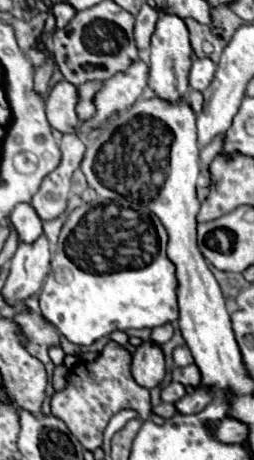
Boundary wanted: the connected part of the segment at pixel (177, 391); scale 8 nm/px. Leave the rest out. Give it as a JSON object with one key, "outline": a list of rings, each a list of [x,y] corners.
{"outline":[[[171,382],[167,388],[163,388],[161,392],[161,400],[163,402],[177,402],[179,398],[183,398],[187,392],[185,392],[185,386],[179,384],[179,382]]]}

